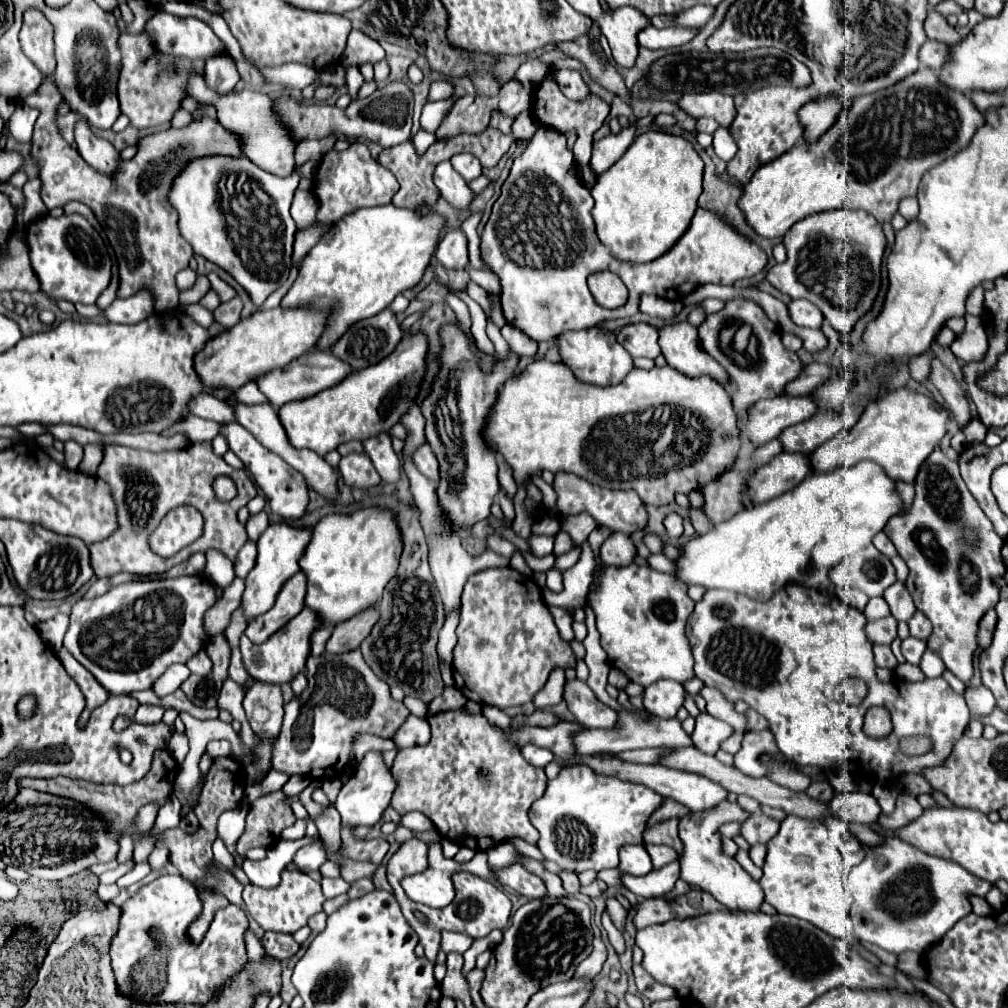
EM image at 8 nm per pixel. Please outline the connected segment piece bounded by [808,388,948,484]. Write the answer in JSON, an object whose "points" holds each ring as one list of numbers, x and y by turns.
{"points":[[906,388,892,390,868,404,852,428,838,432,834,438,810,452,810,468,814,472,832,472,842,466,854,466,862,460,870,460,876,462,890,480,912,484,920,464,930,456,940,438,946,434,946,420,948,410,944,410,936,400]]}

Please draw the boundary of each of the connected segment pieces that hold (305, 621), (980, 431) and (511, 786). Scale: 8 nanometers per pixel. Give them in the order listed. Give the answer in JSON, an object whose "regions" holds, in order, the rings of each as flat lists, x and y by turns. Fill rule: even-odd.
{"regions":[[[304,608,298,616,294,616,292,622,288,622,284,628,280,628,276,634,272,634,264,644,254,644,246,638,245,634,242,634,240,652,242,652,242,662,244,662,248,676,258,682,268,682,268,684,292,682,292,678,306,664,306,658,310,654,310,634,318,626,320,626,320,622,316,620,316,614,308,608]],[[972,418,963,428,963,433,968,443,983,442,987,428,978,418]],[[464,708,430,716,432,740,428,742,428,752,424,748,410,748,400,750,394,758,392,776,396,790,392,806,400,816,414,810,426,814,444,838,476,852,484,852,510,836,536,844,538,830,530,824,528,810,544,794,546,774,524,760,520,746,510,736,520,724,552,726,558,720,556,714,538,710,530,716,514,716,508,728,496,728,482,712,468,712]]]}

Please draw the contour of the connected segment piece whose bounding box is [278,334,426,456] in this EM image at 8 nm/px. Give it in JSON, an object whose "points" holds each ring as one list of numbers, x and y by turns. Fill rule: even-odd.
{"points":[[422,334,402,338,388,360,354,372,340,384,316,396,284,404,278,410,278,418,284,424,288,442,298,450,308,448,324,456,344,442,366,440,368,436,376,436,376,432,388,432,388,428,394,426,408,410,410,400,418,394,418,384,424,374,424,354,426,338]]}

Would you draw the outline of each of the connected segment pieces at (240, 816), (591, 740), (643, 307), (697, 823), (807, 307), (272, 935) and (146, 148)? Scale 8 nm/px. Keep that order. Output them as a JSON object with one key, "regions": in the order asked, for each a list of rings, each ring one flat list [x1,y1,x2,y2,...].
{"regions":[[[242,802,236,810,224,812,217,823,218,837,224,841,227,850,234,857,235,864,240,868,244,860,236,852,236,843,244,832,246,814,248,814,248,804]],[[623,690,619,691,618,704,618,724,616,728,602,728,602,730,584,730,580,734,576,734,576,748,578,754,586,756,586,754,594,754,594,752,624,752,624,750,632,750,632,748,658,748,658,746,684,746,684,744,692,744,690,736,682,730,682,724,678,718,662,718,656,716,652,712,648,712,646,708,636,708,630,704,628,696]],[[644,294,640,296,640,312,652,316,652,318,662,318,662,320,672,320,680,310,682,310,682,302,670,302,670,300,662,300,658,296,650,296]],[[724,804,724,808,716,808,716,812,692,812,684,820,680,820,680,838,684,842,684,852,680,856,682,872,680,878,688,884,700,886,704,892,710,892,720,904,732,910,758,910,764,902,764,892,760,884,744,870,734,858,728,858,720,852,720,842,710,842,710,838,720,838,718,826,724,822,742,822,750,814,744,812,738,804]],[[792,300,788,304,790,310,790,318,798,324,798,326,806,326,806,328,820,328,824,316,820,312,820,308,816,308,810,300]],[[266,932,262,936,262,948,266,954,278,958,278,960,286,960,292,954,298,952,298,944,292,938,292,934,280,934,280,932]],[[26,10,20,30,20,44,24,54,38,66,44,74,42,84,36,92,24,98,24,104,40,112,34,124,34,136,30,146,30,156,38,168,38,178,42,182,40,196,48,210,56,206,66,206,72,200,80,200,92,208,98,222,108,228,114,252,120,264,120,288,118,298,130,298,136,292,148,288,160,298,160,312,170,312,178,306,178,286,176,274,184,270,192,258,190,244,178,232,178,212,170,204,168,194,172,182,186,168,188,162,202,156,228,154,244,156,242,140,238,134,226,130,216,118,206,114,194,116,194,120,184,128,168,128,156,134,140,138,138,152,132,160,124,160,114,176,94,170,84,158,62,138,56,112,62,98,54,82,56,58,54,58,54,28,40,10]]]}

